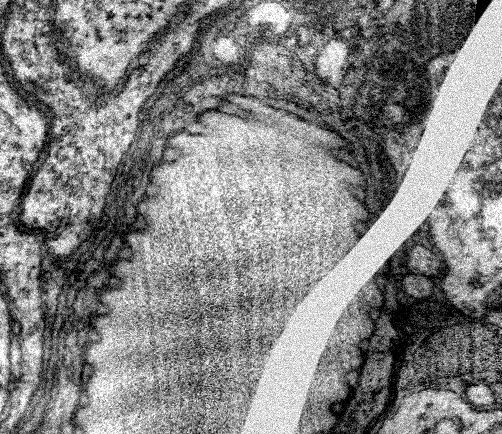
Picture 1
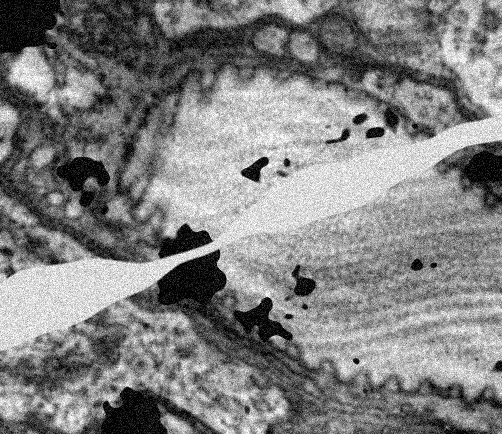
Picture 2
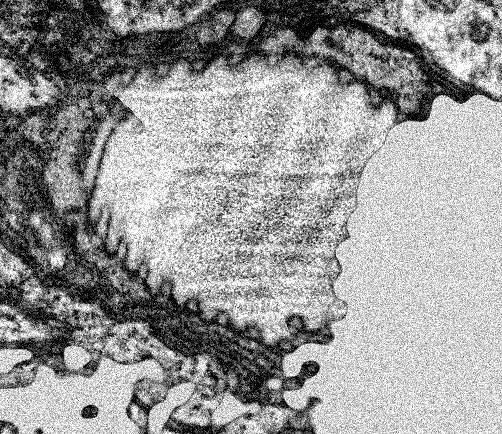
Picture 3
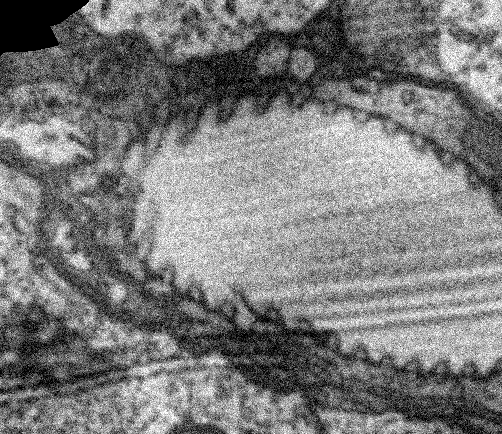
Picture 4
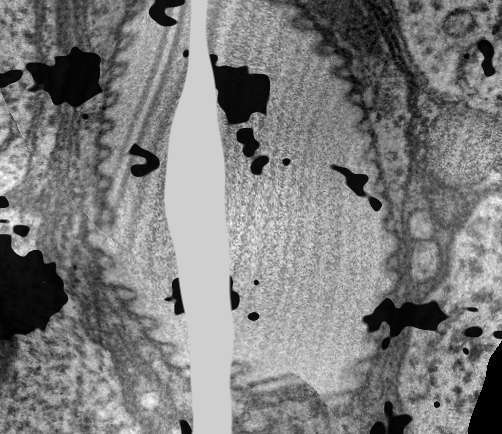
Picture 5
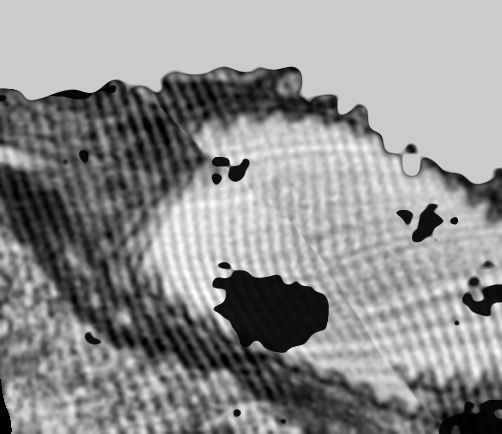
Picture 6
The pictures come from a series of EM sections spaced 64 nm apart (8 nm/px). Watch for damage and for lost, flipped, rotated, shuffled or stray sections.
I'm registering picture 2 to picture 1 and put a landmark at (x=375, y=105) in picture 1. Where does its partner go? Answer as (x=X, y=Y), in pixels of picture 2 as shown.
(x=138, y=48)

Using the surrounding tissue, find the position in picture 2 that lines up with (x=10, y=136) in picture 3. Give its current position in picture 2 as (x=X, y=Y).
(x=32, y=134)

